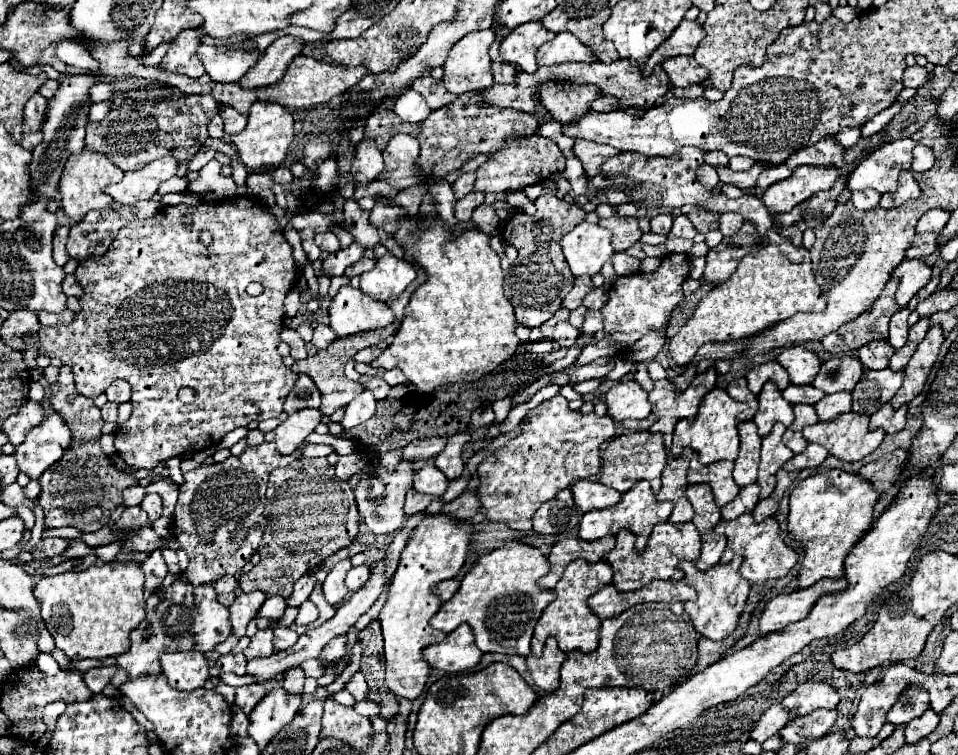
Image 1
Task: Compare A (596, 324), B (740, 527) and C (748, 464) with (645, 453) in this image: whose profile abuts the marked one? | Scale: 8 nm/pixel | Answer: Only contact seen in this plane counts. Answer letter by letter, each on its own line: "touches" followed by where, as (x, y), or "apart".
A: apart
B: apart
C: apart

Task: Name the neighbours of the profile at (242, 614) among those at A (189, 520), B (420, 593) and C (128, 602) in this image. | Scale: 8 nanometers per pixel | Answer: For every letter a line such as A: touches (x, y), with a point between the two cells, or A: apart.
A: apart
B: apart
C: apart

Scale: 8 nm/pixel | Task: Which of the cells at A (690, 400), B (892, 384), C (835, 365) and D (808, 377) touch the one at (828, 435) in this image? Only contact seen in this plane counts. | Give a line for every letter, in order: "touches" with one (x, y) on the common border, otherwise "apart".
A: apart
B: touches (860, 413)
C: apart
D: apart

